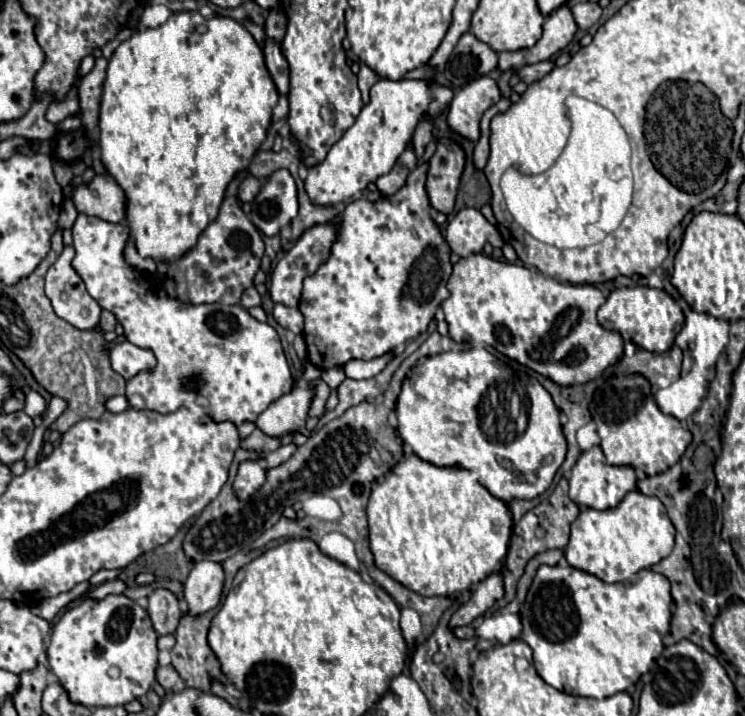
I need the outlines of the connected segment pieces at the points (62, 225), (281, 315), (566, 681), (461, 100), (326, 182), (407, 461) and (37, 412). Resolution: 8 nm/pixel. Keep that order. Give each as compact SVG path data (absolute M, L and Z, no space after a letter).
M66 199L64 201L62 211L58 220L58 230L71 229L76 218L78 211L72 201L72 199Z
M275 305L273 309L273 317L275 321L287 329L287 331L293 331L295 335L299 335L303 331L303 315L297 307L285 307L285 305Z
M541 565L519 617L523 623L523 641L533 649L533 665L551 687L571 695L605 699L633 685L661 655L663 637L671 621L671 583L651 569L643 569L623 583L605 583L571 565Z
M483 75L463 89L459 89L449 103L449 113L447 113L447 123L453 131L459 135L477 141L481 131L479 131L479 121L481 115L501 99L501 91L495 79L489 75Z
M377 81L371 87L369 105L363 105L355 123L345 131L341 141L329 149L327 157L309 169L305 187L311 195L311 201L319 205L335 205L339 201L347 201L355 193L363 191L369 183L373 183L379 175L391 171L397 157L413 137L413 131L423 113L435 117L445 109L451 97L453 91L441 87L439 83L427 85L425 81Z
M405 455L387 475L385 479L379 483L377 489L371 491L371 497L369 497L369 505L367 505L367 517L369 517L369 547L371 547L371 553L373 553L373 559L375 559L375 565L385 571L389 577L393 577L395 581L399 581L401 585L405 585L407 589L419 593L419 595L425 595L425 597L435 597L435 595L453 595L453 593L459 593L459 591L465 591L465 589L471 589L475 587L477 583L481 583L483 579L487 579L491 573L495 573L499 569L499 565L503 563L505 555L507 555L507 547L509 547L509 537L511 537L511 527L513 527L513 515L507 507L507 503L503 503L501 499L493 497L481 483L479 483L479 477L471 471L467 471L465 467L459 467L459 465L453 465L453 467L437 467L429 461L423 461L421 457L417 455Z
M27 391L25 395L24 412L31 418L42 416L47 408L47 402L36 391Z

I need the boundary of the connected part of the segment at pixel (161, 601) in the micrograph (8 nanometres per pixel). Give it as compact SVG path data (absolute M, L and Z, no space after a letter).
M155 589L149 595L147 613L149 613L149 617L153 621L153 627L159 635L175 633L175 629L179 625L179 619L181 619L177 597L167 589Z

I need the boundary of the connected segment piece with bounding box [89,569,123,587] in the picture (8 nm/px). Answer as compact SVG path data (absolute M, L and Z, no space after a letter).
M102 569L98 571L95 575L91 577L89 580L91 586L96 587L106 581L110 581L118 578L119 574L123 571L123 569L116 570L106 570Z

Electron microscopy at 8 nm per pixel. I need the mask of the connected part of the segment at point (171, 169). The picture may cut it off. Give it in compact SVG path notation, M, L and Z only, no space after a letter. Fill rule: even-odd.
M197 11L173 13L173 17L167 23L163 23L159 27L135 31L127 41L123 41L115 49L113 57L109 59L107 79L103 83L103 97L101 97L101 109L99 109L99 149L101 149L101 161L107 167L109 175L123 187L123 191L127 195L127 221L131 225L131 233L135 237L139 255L153 257L155 261L159 261L159 259L175 261L197 243L201 231L217 217L225 189L227 189L229 181L233 179L233 175L251 163L253 155L259 151L259 147L267 139L267 129L271 125L271 115L273 115L273 107L277 105L277 99L279 99L279 93L277 93L277 87L275 87L269 71L265 69L261 47L257 45L257 41L251 37L251 33L241 23L237 23L235 19L229 19L229 17L205 19ZM197 23L205 23L207 31L203 35L193 33Z

